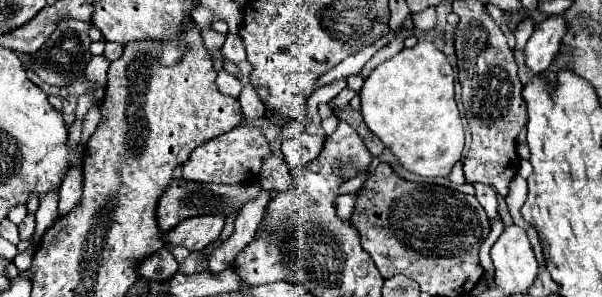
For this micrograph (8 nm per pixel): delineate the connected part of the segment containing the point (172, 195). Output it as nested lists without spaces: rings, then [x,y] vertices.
[[[172,180],[170,186],[162,192],[162,198],[158,200],[156,206],[156,222],[162,234],[170,232],[174,226],[178,226],[182,220],[200,216],[200,214],[230,214],[238,212],[244,202],[256,198],[260,192],[260,184],[198,184],[198,182],[188,182],[188,180]]]

